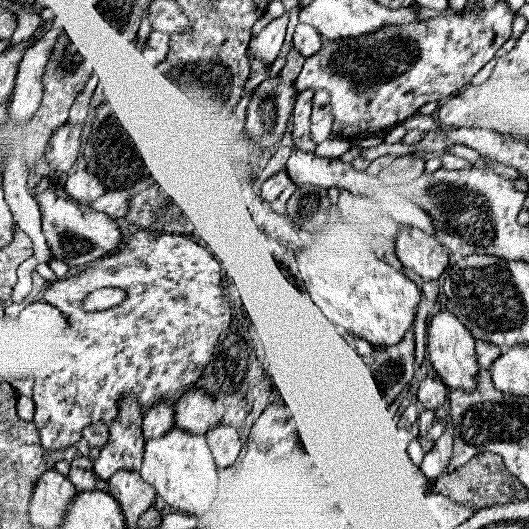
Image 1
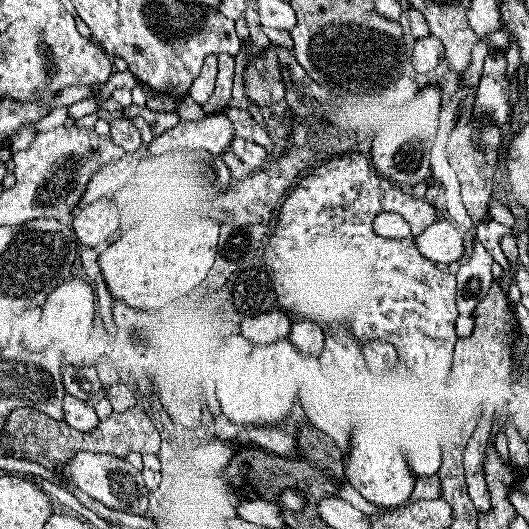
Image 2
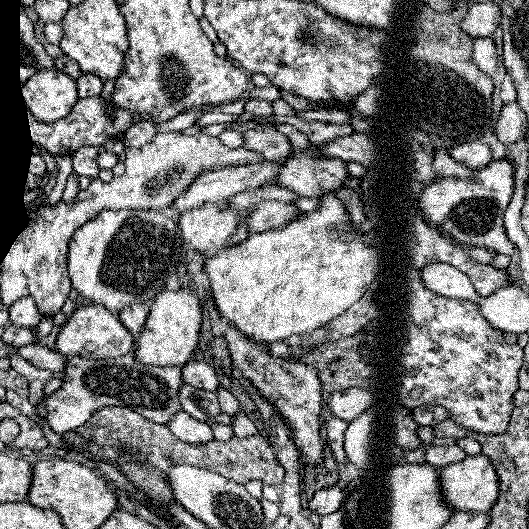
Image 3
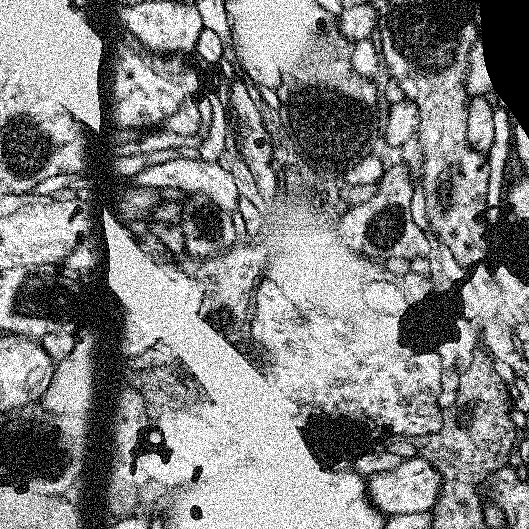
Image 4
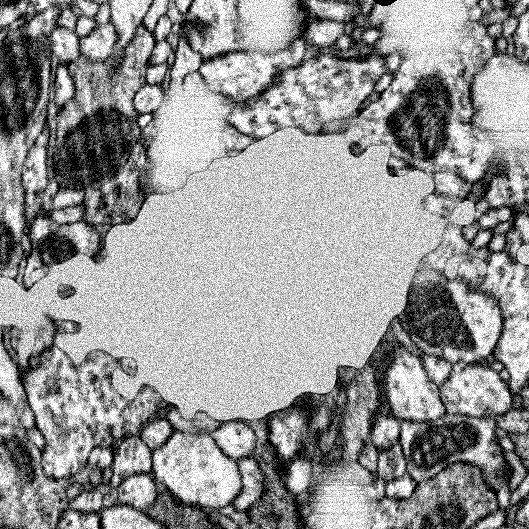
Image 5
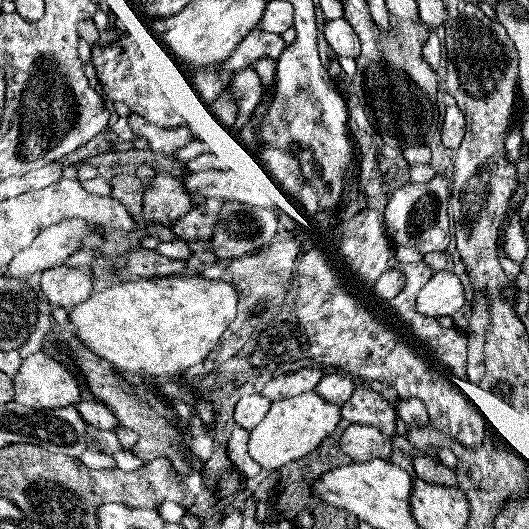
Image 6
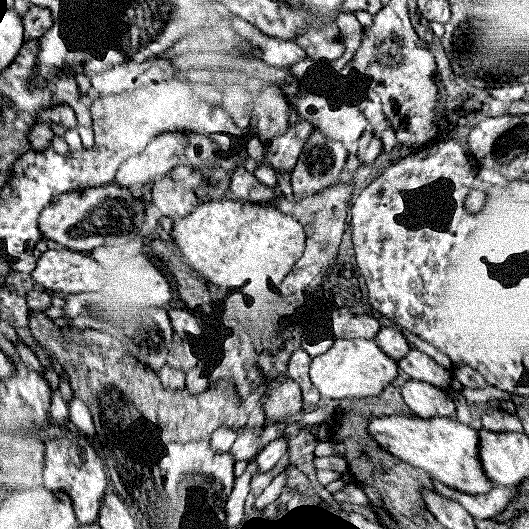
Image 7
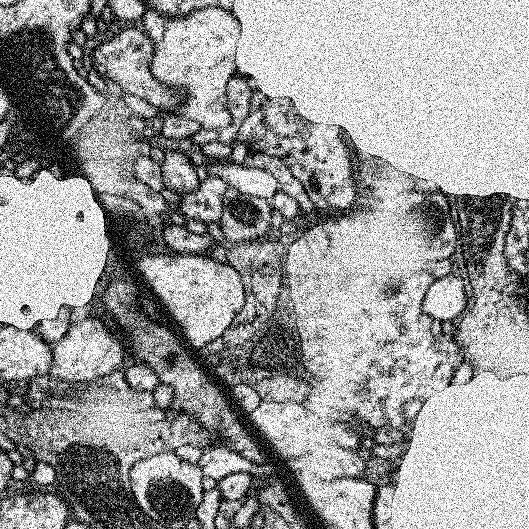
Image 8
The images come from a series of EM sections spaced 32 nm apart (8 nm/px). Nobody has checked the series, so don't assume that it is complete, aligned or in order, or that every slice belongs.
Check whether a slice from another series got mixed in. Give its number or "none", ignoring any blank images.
none

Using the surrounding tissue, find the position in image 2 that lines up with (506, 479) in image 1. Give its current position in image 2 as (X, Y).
(11, 434)

